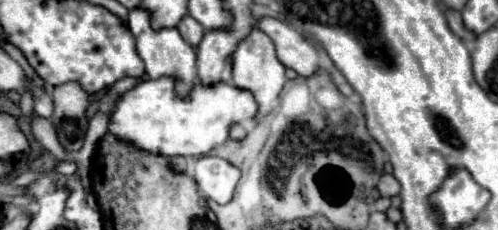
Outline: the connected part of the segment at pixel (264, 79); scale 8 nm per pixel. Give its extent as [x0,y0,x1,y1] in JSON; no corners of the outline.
[232,29,286,119]

